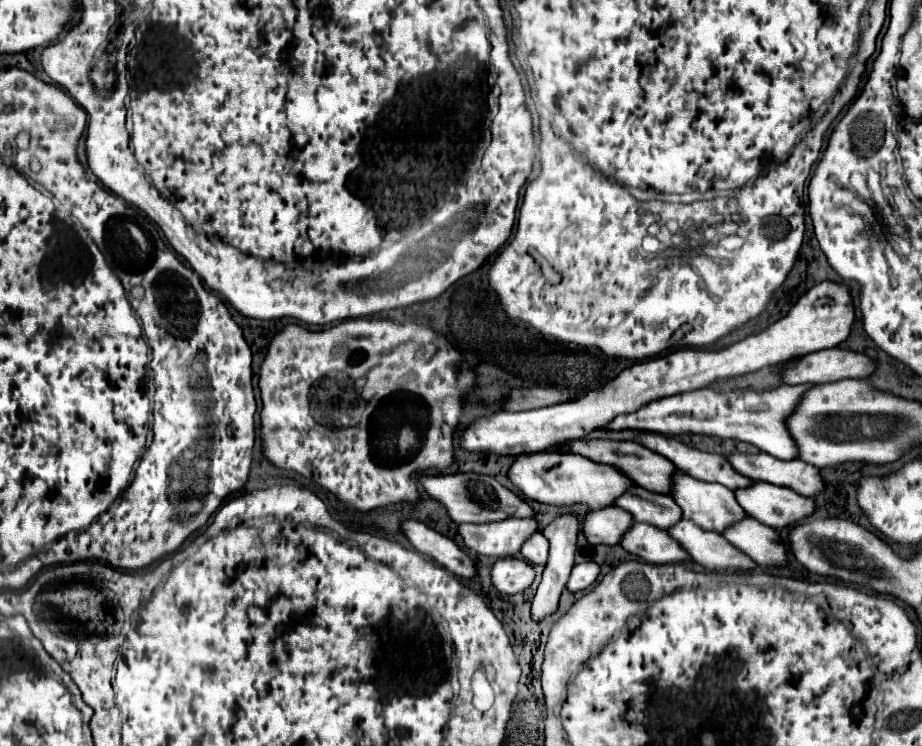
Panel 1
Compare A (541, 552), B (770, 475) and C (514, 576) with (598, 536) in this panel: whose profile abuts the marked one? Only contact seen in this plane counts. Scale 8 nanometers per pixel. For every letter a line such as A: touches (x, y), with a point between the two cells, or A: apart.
A: apart
B: apart
C: apart

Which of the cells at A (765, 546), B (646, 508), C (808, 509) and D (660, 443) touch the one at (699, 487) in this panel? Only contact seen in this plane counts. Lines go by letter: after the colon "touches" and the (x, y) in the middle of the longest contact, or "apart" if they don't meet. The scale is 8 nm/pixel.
A: touches (733, 524)
B: touches (677, 505)
C: touches (740, 505)
D: touches (707, 481)

